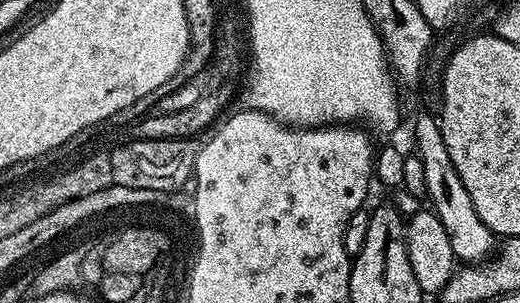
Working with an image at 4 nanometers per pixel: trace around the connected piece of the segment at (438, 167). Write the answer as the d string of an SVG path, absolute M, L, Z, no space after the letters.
M422 117L414 125L414 145L416 156L422 163L426 191L425 200L429 208L444 223L444 231L448 231L448 240L452 243L455 258L462 263L477 263L487 260L495 252L496 235L476 215L476 207L472 207L472 199L468 199L468 191L464 191L464 183L460 183L460 175L456 175L456 167L452 167L452 155L448 155L448 147L444 147L442 127L437 120Z

